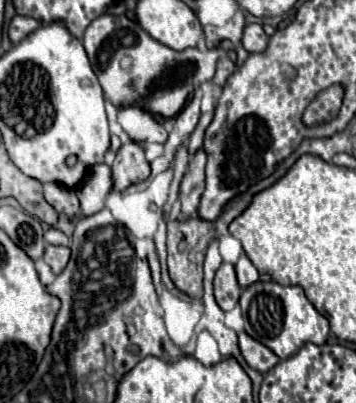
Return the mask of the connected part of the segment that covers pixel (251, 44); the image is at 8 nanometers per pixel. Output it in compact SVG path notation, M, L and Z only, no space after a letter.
M247 24L243 28L241 44L243 42L245 42L247 52L263 52L267 48L267 36L265 36L261 24Z

